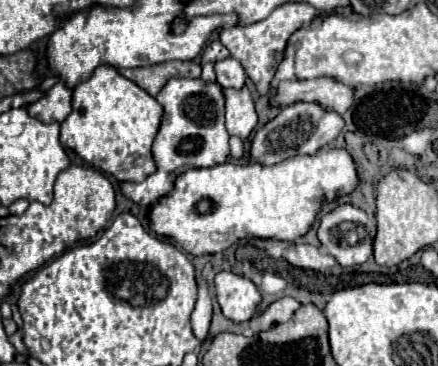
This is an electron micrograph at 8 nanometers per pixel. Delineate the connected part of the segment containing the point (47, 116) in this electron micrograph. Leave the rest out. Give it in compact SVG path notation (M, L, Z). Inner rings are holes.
M58 81L52 89L44 91L44 97L40 97L40 101L34 101L34 103L28 103L24 105L28 109L28 113L44 123L62 123L70 111L72 111L72 105L70 105L70 97L72 97L72 91L62 83Z

